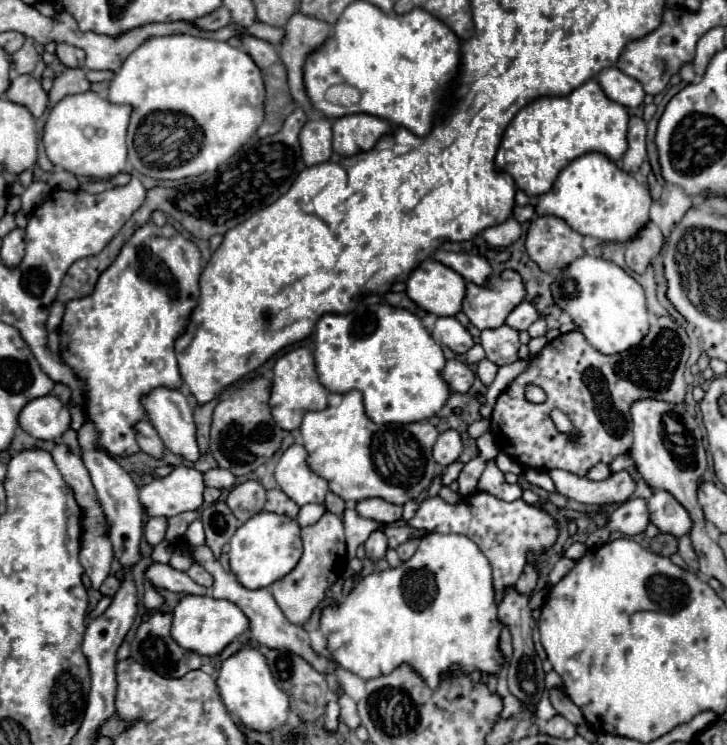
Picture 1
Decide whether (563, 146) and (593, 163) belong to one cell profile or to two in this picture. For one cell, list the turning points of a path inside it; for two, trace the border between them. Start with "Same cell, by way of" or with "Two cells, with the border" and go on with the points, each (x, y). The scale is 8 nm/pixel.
Two cells, with the border (540, 196), (549, 192), (557, 176), (573, 160), (585, 154), (593, 152), (604, 154), (607, 155), (607, 158), (611, 159), (611, 162), (619, 163)

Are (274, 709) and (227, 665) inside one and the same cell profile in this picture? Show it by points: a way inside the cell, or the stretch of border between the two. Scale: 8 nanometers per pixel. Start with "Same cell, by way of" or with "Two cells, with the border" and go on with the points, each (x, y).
Same cell, by way of (268, 700)

